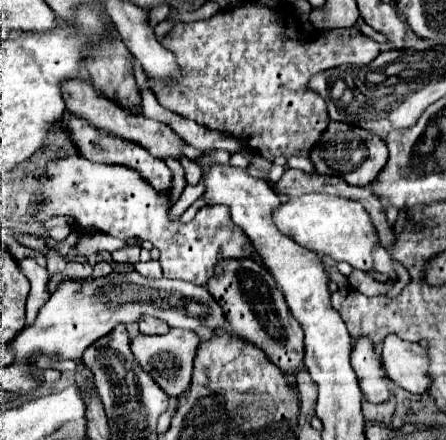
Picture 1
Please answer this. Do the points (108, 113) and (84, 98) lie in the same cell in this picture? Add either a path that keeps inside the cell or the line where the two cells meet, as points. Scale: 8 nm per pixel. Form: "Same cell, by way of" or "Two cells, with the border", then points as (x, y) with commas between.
Same cell, by way of (97, 104)

